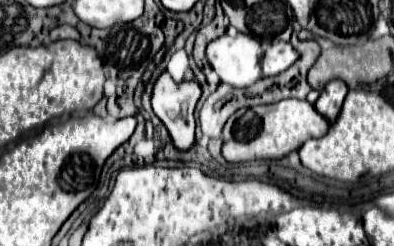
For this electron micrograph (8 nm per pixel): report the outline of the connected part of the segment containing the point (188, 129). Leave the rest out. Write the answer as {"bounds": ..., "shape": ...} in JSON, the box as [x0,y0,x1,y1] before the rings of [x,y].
{"bounds":[151,72,201,150],"shape":[[[169,72],[157,76],[151,94],[153,112],[167,126],[173,144],[179,150],[189,150],[195,144],[195,118],[193,110],[201,98],[197,80],[175,82]]]}

